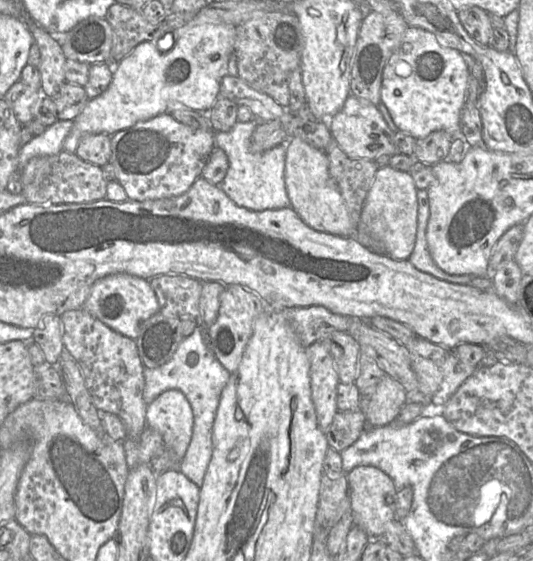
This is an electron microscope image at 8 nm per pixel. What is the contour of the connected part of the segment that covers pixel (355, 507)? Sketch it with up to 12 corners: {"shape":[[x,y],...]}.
{"shape":[[374,466],[347,473],[353,524],[383,537],[398,518],[393,480]]}

